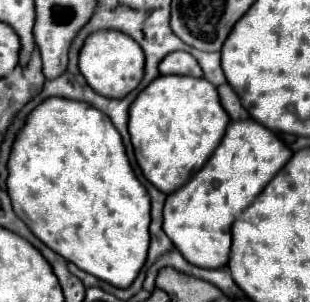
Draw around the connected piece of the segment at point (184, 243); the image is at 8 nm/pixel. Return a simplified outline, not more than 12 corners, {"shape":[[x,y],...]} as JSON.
{"shape":[[230,122],[168,196],[164,232],[194,266],[228,264],[232,224],[292,150]]}

